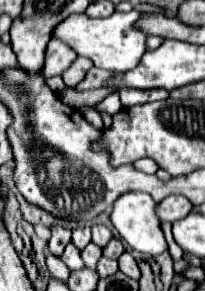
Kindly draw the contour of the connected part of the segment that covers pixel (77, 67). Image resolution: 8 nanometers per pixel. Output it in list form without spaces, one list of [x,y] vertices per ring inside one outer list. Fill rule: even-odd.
[[[77,57],[69,69],[65,69],[63,73],[63,81],[67,87],[75,87],[83,77],[85,73],[93,67],[93,61],[91,59],[85,59],[85,57]]]

